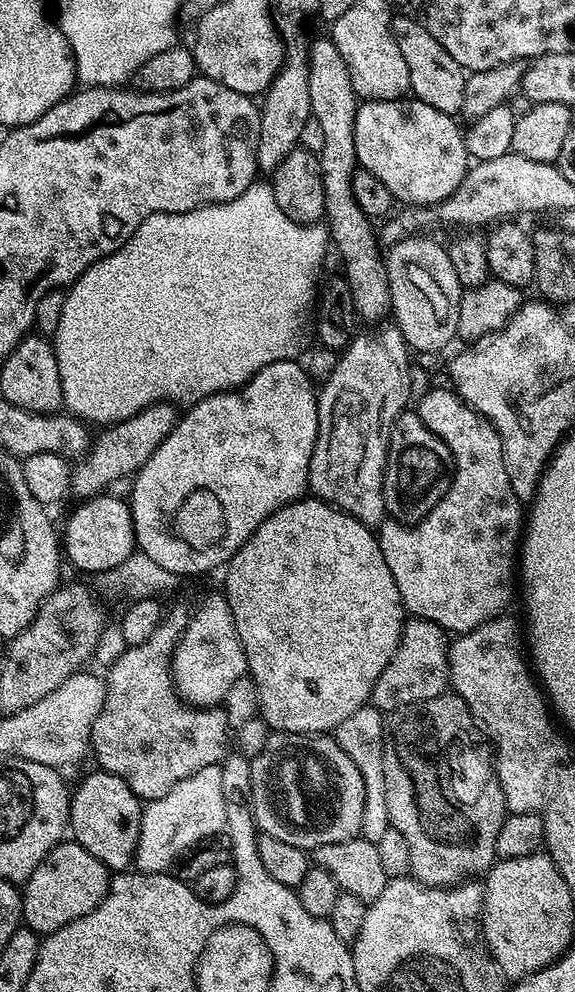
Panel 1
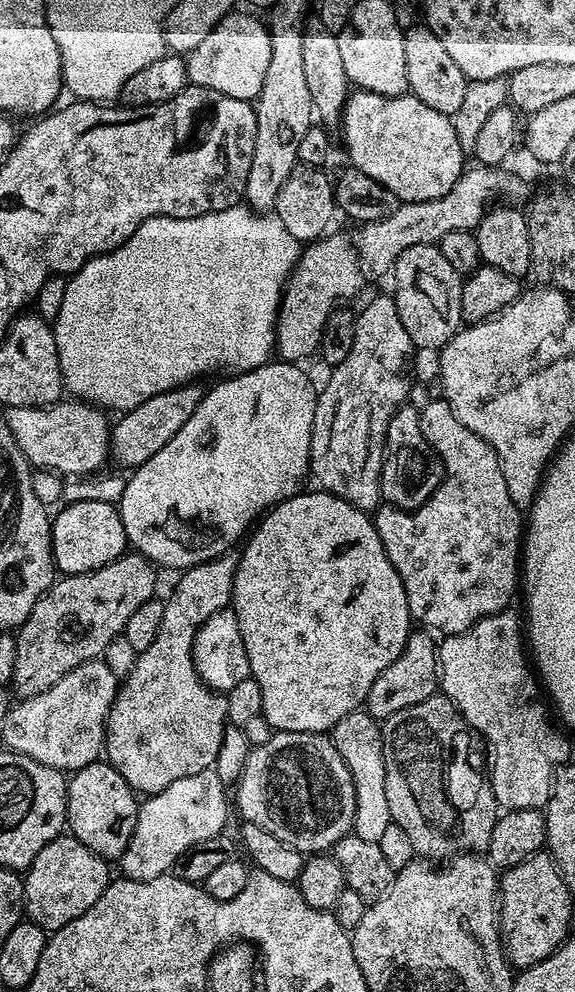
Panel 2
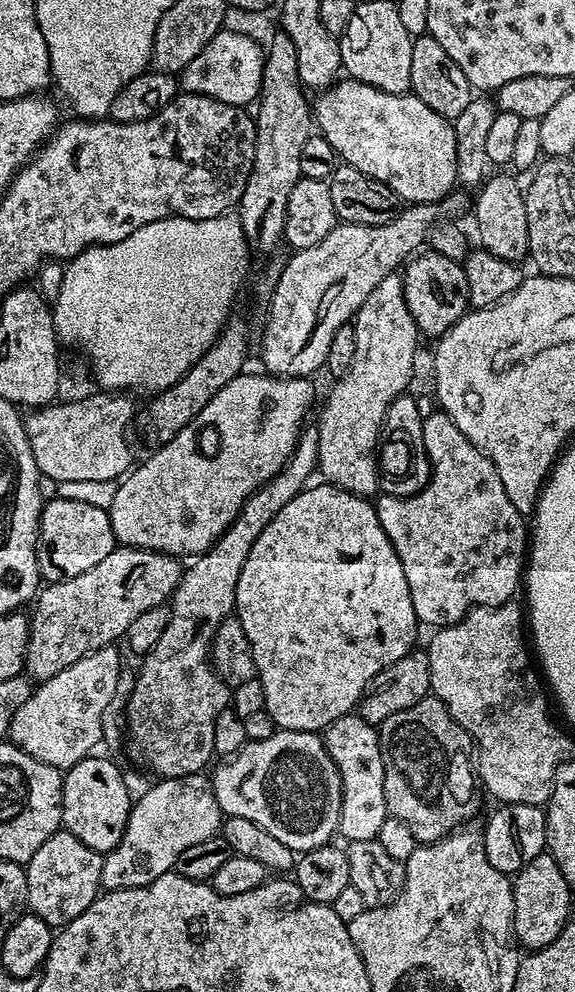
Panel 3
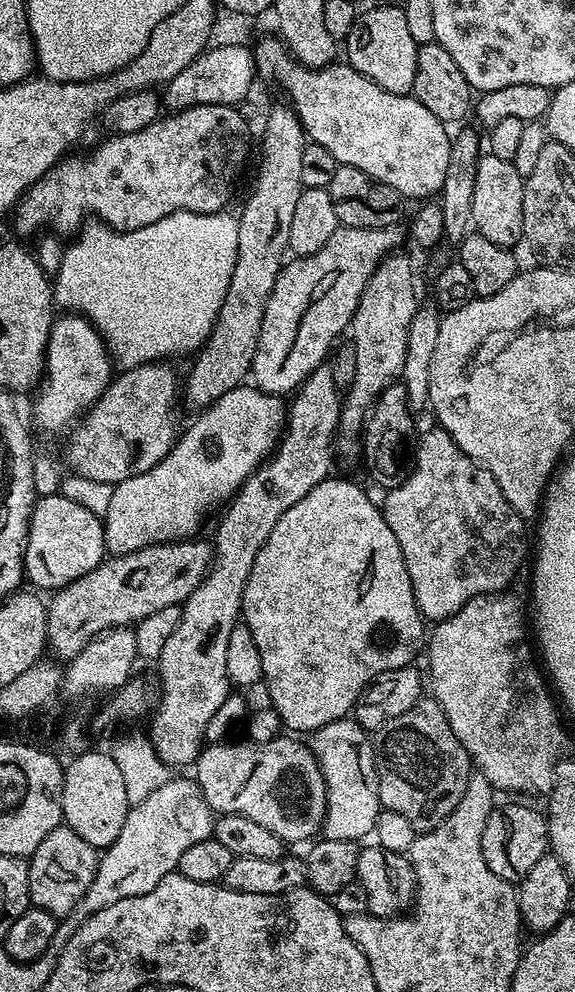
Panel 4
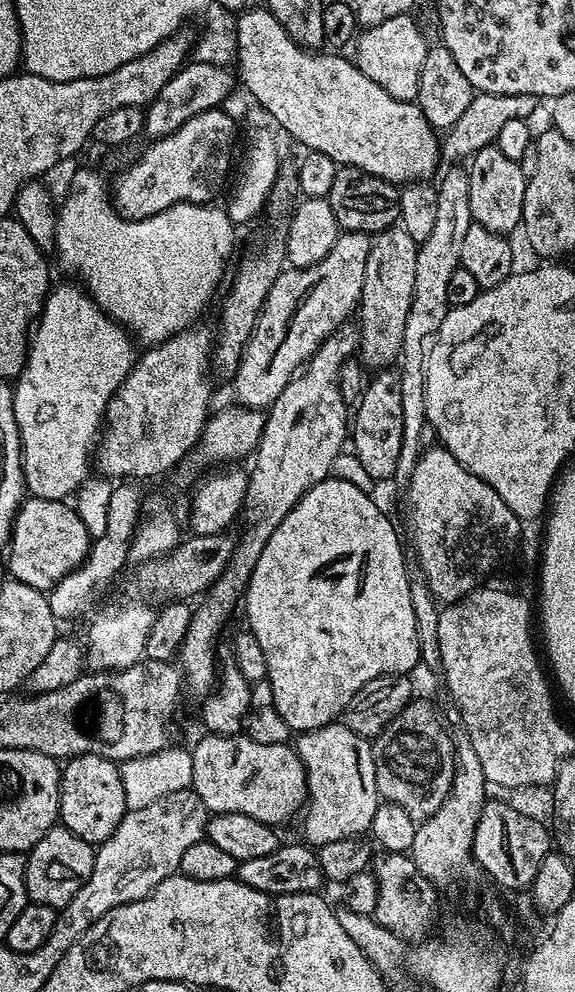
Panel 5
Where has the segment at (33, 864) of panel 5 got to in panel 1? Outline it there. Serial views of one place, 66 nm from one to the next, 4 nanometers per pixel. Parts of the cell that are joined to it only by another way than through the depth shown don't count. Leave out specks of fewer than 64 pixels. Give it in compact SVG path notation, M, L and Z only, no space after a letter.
M56 844L22 885L23 923L37 934L47 934L74 922L74 918L82 918L82 914L90 914L108 893L109 879L108 867L80 844Z

